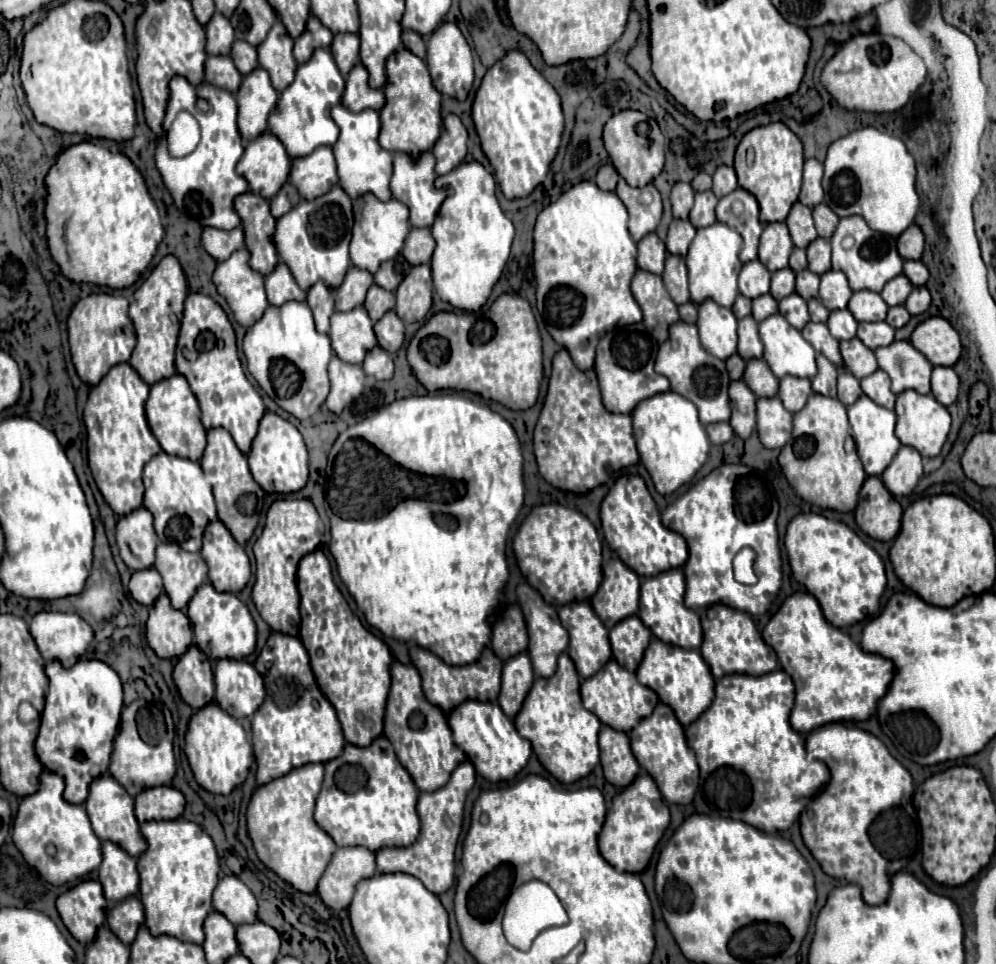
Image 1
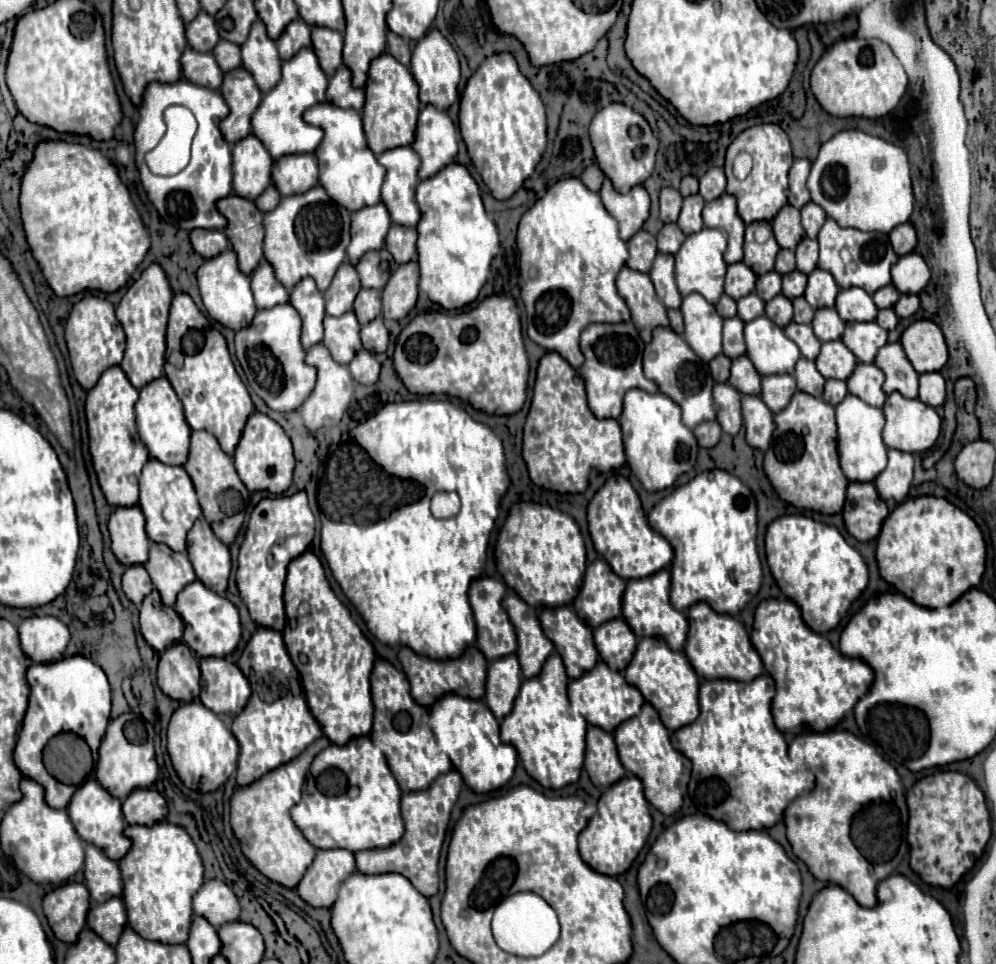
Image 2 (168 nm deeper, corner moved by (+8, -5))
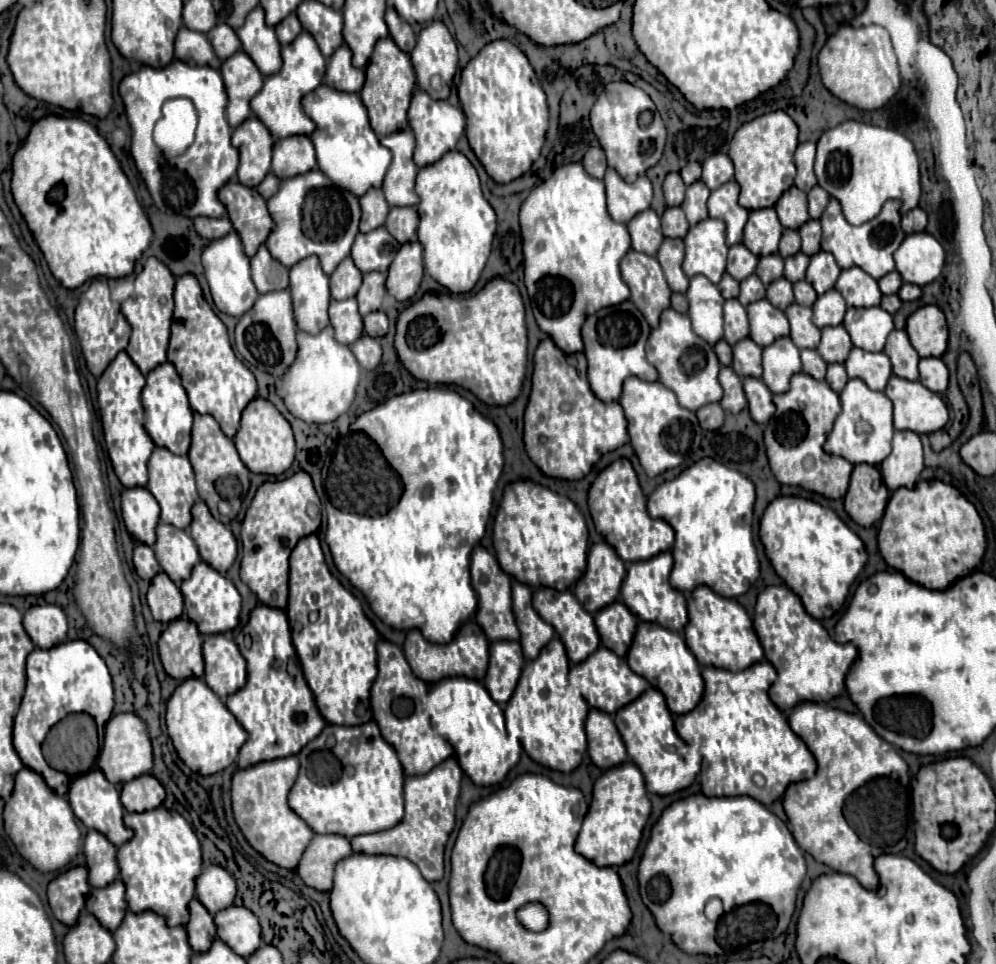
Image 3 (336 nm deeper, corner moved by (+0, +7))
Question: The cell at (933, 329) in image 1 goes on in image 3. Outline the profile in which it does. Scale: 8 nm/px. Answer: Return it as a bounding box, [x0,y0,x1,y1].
[906,306,948,356]

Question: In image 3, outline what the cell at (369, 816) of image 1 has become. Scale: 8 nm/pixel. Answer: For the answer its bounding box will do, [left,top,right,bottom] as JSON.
[288,722,404,838]

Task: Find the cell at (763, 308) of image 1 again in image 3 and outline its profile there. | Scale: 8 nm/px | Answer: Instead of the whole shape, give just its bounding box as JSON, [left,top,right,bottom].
[738,274,766,306]

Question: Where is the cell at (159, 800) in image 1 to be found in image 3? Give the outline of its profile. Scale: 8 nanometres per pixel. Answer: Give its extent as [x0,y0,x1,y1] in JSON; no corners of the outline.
[120,774,164,812]

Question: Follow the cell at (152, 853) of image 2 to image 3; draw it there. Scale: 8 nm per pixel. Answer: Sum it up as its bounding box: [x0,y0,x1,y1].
[116,806,202,926]

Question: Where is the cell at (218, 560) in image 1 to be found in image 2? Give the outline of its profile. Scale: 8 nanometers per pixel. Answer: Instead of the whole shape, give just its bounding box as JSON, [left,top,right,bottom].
[188,518,232,594]

